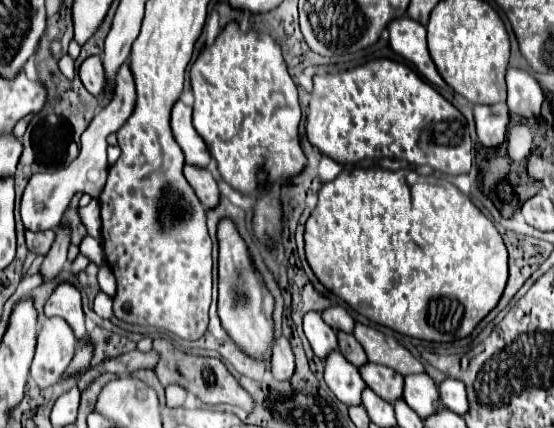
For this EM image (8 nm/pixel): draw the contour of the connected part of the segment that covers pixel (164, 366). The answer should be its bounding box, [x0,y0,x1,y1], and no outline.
[133,338,255,412]

